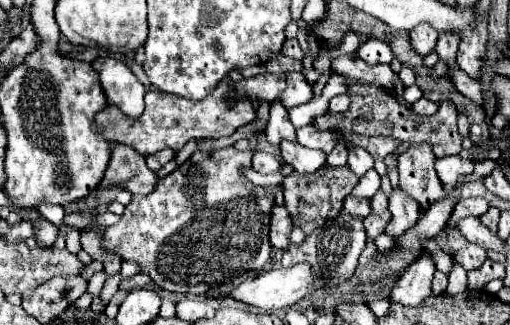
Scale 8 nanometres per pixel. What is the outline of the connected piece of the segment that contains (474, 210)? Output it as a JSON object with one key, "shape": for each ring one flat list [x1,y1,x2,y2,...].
{"shape":[[466,198,466,200,460,200,454,210,452,210,452,216,450,220,446,222,446,236,448,234,454,234,458,232,458,222,466,216,474,216,474,218,480,218,482,214,488,212,488,202,484,198]]}

